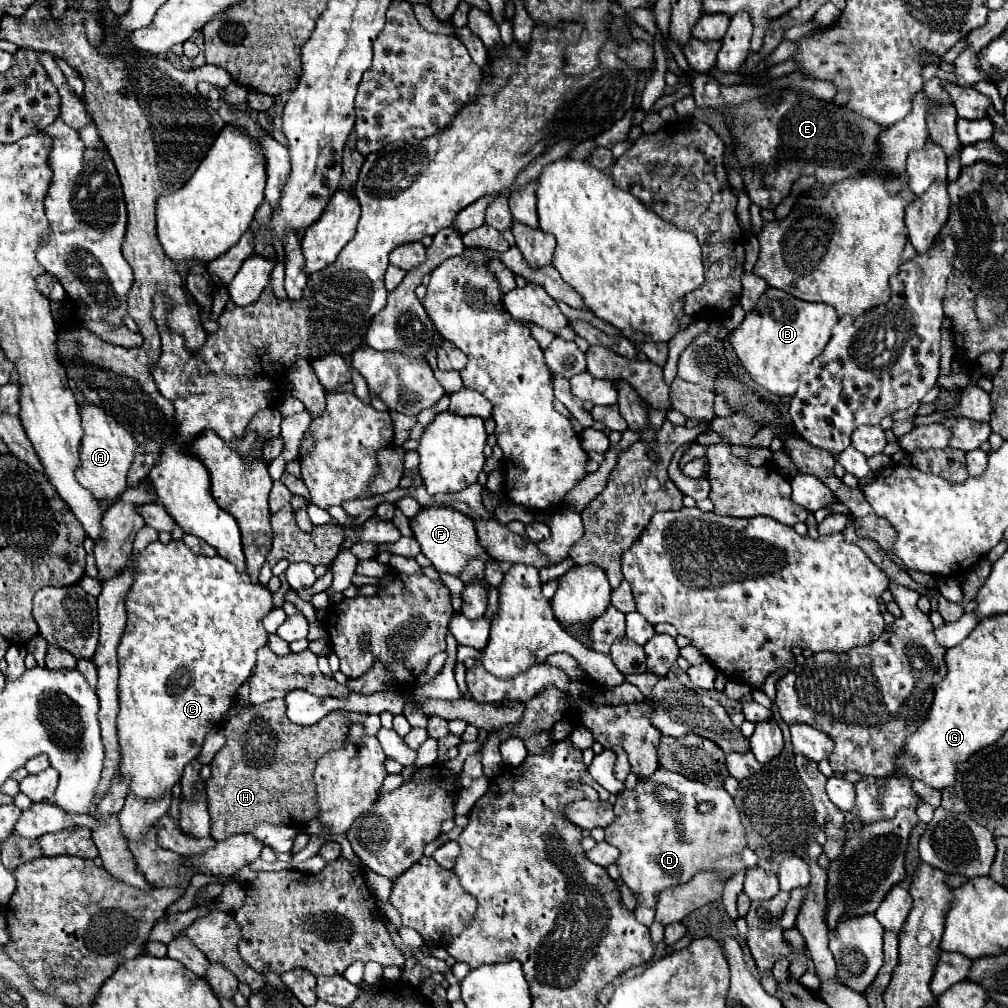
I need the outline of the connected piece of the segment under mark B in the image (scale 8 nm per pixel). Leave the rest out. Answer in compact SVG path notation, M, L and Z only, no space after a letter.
M768 287L754 309L748 311L744 321L730 333L728 341L758 385L774 395L794 395L800 375L808 363L822 353L836 323L838 315L830 305L800 301L786 291Z

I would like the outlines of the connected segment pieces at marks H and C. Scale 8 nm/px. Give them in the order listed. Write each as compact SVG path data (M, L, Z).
M272 699L262 705L242 707L238 717L232 717L224 725L226 731L226 747L222 747L212 763L212 777L206 781L206 795L208 795L208 811L212 817L212 839L222 841L224 837L236 833L252 833L256 823L284 823L290 827L302 827L302 823L316 817L316 787L314 787L314 765L318 757L328 751L340 747L346 737L346 725L342 713L328 713L312 727L294 725L286 717L286 703L284 699Z
M172 539L170 543L160 543L154 541L140 553L140 561L136 561L136 573L134 573L134 583L130 591L126 593L126 627L124 635L118 645L118 669L120 669L120 679L118 679L118 701L120 701L120 713L118 713L118 741L120 741L120 773L122 777L130 779L130 789L136 793L140 799L158 799L166 791L174 787L174 783L182 777L182 769L200 755L202 743L206 739L206 733L224 719L224 711L232 707L236 701L236 691L238 687L248 681L252 675L252 669L256 665L256 651L266 645L268 633L264 633L264 627L260 625L260 619L272 609L272 593L262 587L260 583L252 583L248 573L238 573L230 561L224 557L204 557L192 553L182 539Z

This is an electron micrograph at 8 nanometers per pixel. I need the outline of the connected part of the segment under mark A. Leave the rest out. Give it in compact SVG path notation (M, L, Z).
M92 403L80 405L80 419L84 437L80 441L80 465L76 467L76 481L92 491L96 499L118 497L126 489L126 473L134 459L136 441L112 417L108 417L100 407Z

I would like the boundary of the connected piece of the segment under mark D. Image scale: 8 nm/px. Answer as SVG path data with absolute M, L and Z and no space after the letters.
M658 769L652 777L640 779L634 791L620 791L614 803L614 823L606 827L606 841L620 849L620 859L616 861L622 881L636 893L638 903L654 909L658 893L666 887L676 887L688 883L700 871L712 871L714 861L740 853L746 847L746 833L740 823L734 799L724 787L710 789L704 783L690 781L680 773Z

